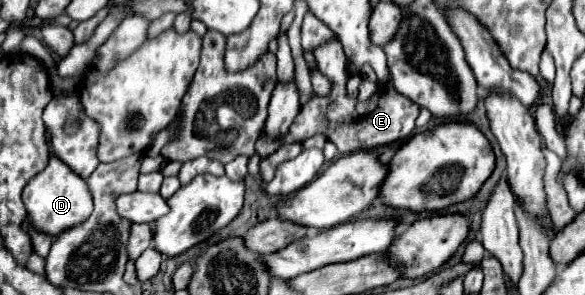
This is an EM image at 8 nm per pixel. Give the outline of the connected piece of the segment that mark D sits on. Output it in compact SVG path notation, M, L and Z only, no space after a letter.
M51 156L45 170L41 170L41 174L35 174L25 184L23 204L27 208L33 226L51 236L57 236L61 230L81 224L93 212L93 198L89 194L87 180L69 170L69 166L65 166L65 162L61 162L57 156Z

